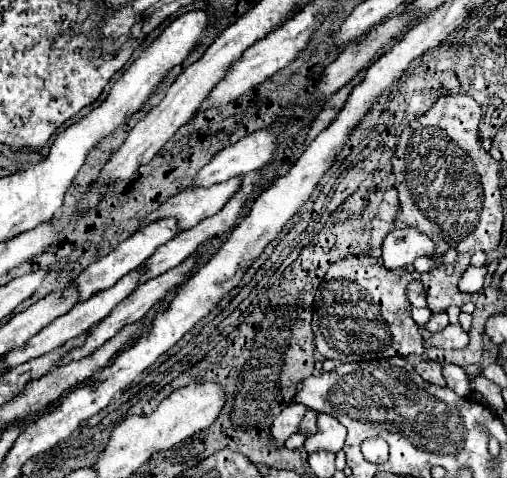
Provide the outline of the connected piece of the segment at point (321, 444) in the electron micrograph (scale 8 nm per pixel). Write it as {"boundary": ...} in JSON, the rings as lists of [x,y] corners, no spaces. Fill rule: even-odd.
{"boundary":[[[318,412],[318,434],[306,438],[304,450],[308,454],[312,454],[318,448],[324,448],[330,452],[340,452],[344,446],[344,440],[346,440],[344,426],[336,418],[328,416],[324,412]]]}

